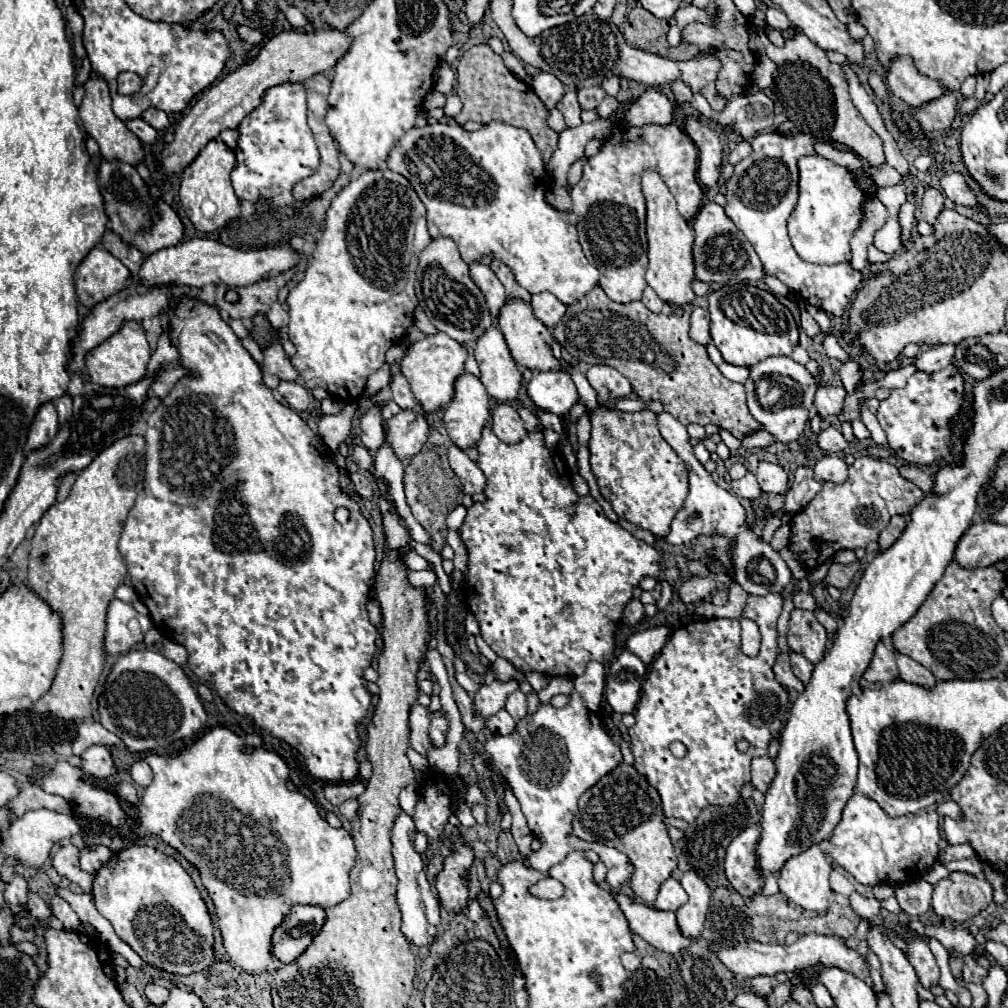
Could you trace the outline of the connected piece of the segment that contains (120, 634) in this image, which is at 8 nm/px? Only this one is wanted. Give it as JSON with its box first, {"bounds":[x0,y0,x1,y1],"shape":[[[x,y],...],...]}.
{"bounds":[104,598,152,656],"shape":[[[114,598],[108,606],[108,618],[106,618],[106,640],[104,640],[106,654],[118,656],[128,652],[136,644],[136,638],[130,634],[130,628],[128,628],[130,618],[136,618],[140,622],[142,634],[152,628],[150,616],[142,616],[132,608],[132,604],[126,604]]]}

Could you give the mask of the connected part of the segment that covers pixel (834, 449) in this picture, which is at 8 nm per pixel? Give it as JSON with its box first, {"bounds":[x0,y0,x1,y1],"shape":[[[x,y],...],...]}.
{"bounds":[816,428,848,454],"shape":[[[826,428],[826,430],[822,430],[822,432],[816,436],[816,440],[818,440],[818,446],[820,446],[824,452],[828,452],[828,454],[842,454],[842,452],[846,450],[846,446],[848,446],[848,442],[844,440],[842,432],[836,430],[836,428]]]}

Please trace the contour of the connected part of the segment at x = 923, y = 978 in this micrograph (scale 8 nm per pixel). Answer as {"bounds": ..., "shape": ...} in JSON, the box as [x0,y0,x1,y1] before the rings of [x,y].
{"bounds":[906,940,940,988],"shape":[[[910,940],[908,946],[910,946],[910,952],[906,956],[912,962],[912,966],[916,968],[916,974],[918,974],[918,980],[922,982],[922,986],[930,988],[930,986],[938,984],[940,970],[938,970],[936,958],[932,956],[928,944],[924,940]]]}

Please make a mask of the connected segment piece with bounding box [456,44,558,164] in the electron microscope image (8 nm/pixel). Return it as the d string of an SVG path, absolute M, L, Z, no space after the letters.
M476 44L470 46L456 68L458 74L458 88L456 94L460 96L464 108L462 112L456 116L458 124L464 124L468 120L474 120L478 124L488 124L492 120L502 120L502 122L512 122L512 126L524 126L536 146L542 152L544 162L548 164L550 156L554 154L556 146L558 146L558 134L546 124L548 120L548 108L540 102L540 98L532 92L532 88L516 78L502 62L502 56L498 56L488 44Z

